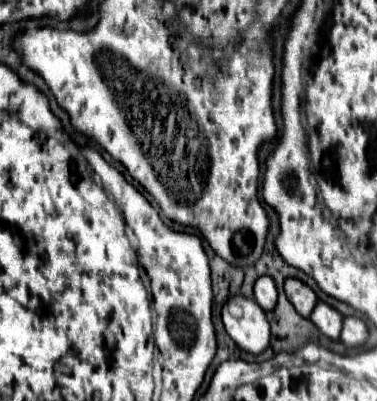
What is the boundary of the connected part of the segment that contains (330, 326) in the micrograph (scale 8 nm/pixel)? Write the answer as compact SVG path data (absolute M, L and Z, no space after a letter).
M318 302L310 320L320 328L322 334L330 336L332 340L338 340L340 338L340 332L342 332L342 324L344 324L344 316L332 308L330 304L326 302Z

